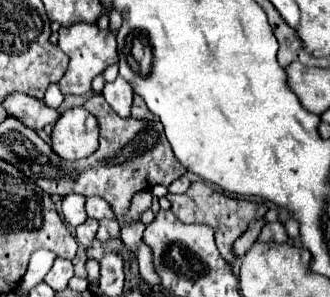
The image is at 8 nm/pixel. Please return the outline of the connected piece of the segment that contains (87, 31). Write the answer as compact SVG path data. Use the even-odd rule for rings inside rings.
M74 24L68 28L60 28L58 34L58 46L70 56L70 66L60 80L62 94L88 94L92 90L92 78L102 74L110 64L118 62L116 34L112 34L110 30L100 32L98 26L90 24Z

